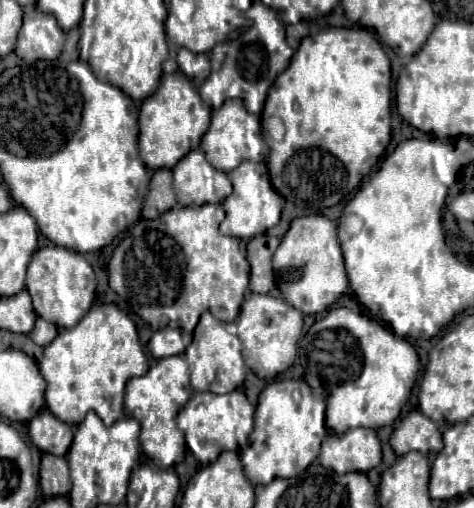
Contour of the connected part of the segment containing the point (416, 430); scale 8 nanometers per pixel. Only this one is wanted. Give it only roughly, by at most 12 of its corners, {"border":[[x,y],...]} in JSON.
{"border":[[420,410],[390,436],[396,456],[442,450],[438,426]]}

